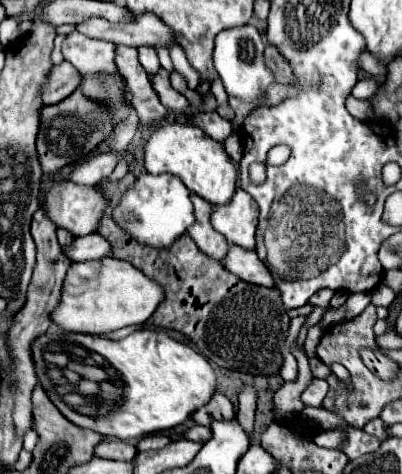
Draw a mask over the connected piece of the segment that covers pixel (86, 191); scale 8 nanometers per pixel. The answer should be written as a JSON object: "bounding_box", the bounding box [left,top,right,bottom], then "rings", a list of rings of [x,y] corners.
{"bounding_box":[42,181,106,237],"rings":[[[72,181],[54,183],[42,201],[46,217],[74,237],[94,233],[104,207],[106,195],[98,193],[98,187],[74,185]]]}

